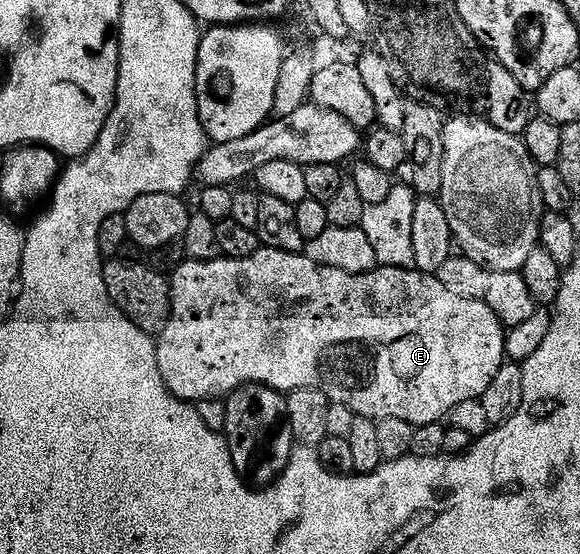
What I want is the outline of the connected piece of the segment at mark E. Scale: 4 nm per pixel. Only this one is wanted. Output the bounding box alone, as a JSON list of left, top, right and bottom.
[157,247,507,426]

